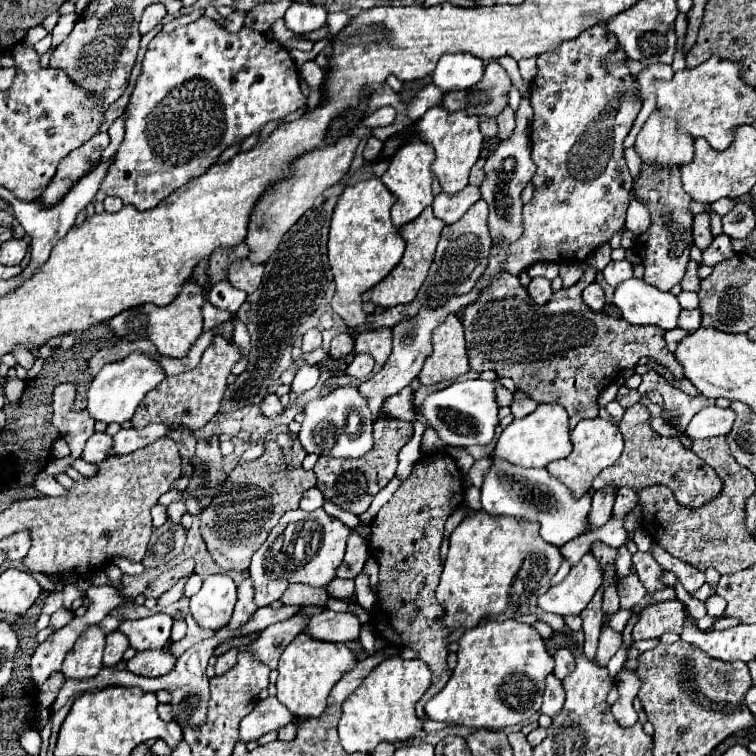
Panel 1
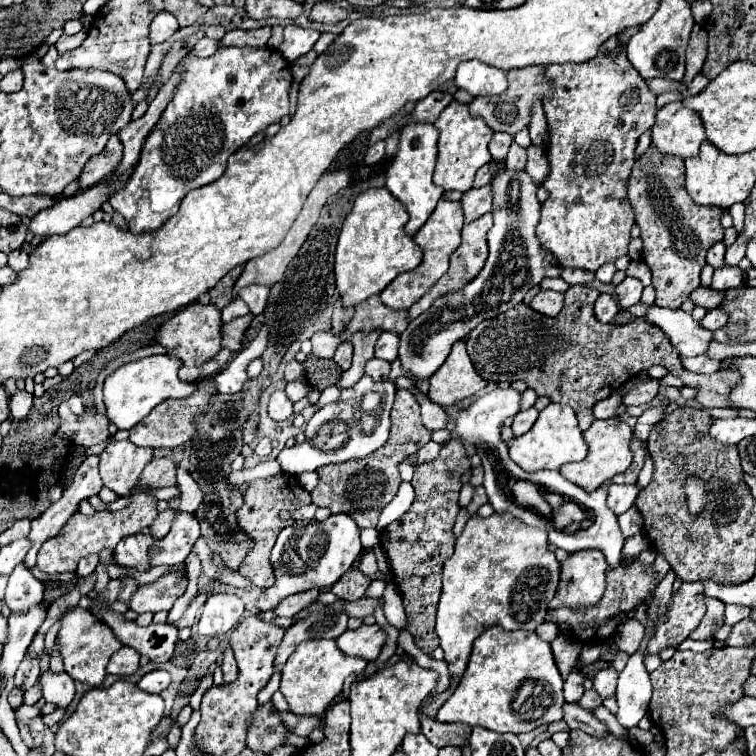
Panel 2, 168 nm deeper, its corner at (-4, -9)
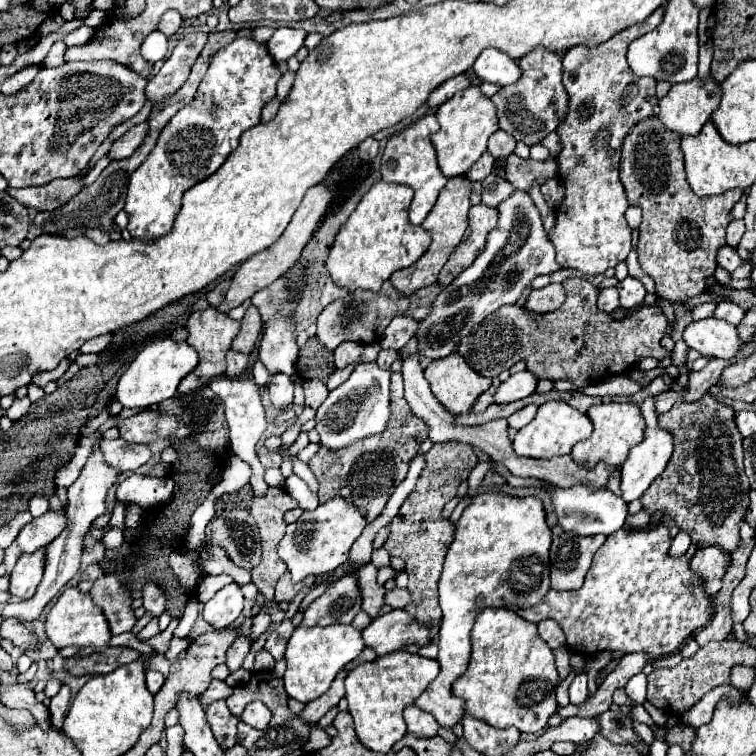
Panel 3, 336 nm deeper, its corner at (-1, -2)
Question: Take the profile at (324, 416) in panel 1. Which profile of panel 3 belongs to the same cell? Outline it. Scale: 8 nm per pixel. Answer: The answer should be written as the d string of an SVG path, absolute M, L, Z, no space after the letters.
M376 363L358 365L348 377L348 381L330 391L328 399L316 409L314 429L320 433L320 447L326 447L328 451L338 451L354 441L382 433L390 419L388 385L390 385L390 371L380 369Z

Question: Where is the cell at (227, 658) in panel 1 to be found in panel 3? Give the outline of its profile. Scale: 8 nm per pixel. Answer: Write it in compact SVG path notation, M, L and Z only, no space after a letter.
M238 637L238 639L228 647L228 651L226 651L226 665L228 665L228 669L230 669L230 671L240 669L244 657L248 655L248 651L250 651L250 641Z

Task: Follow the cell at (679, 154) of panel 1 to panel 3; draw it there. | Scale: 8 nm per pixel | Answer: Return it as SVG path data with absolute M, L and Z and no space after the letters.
M712 77L708 81L692 79L688 83L678 83L660 99L658 119L668 127L668 131L676 131L680 137L694 137L718 107L718 91L720 87Z

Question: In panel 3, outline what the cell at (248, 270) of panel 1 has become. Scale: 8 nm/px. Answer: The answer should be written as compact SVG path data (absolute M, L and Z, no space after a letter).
M284 279L274 281L272 285L260 289L258 293L252 295L252 305L258 307L258 311L262 313L262 321L264 321L264 337L260 341L258 347L258 359L266 365L266 369L270 373L294 373L294 363L298 359L298 347L296 347L296 335L292 333L294 321L292 321L292 313L294 309L290 307L290 299L288 299L288 291L284 285Z

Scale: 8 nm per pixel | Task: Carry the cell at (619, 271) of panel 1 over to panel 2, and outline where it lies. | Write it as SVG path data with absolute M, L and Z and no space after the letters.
M625 278L617 288L615 288L615 294L617 294L617 302L623 310L631 308L633 304L637 304L641 300L641 292L643 292L643 284L637 280L637 278Z

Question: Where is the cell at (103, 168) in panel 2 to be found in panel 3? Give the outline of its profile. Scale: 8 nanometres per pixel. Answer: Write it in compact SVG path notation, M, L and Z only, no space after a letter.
M140 123L136 127L132 127L130 131L126 131L120 139L116 139L112 143L112 147L108 151L108 157L110 159L126 159L126 157L130 157L136 151L136 147L142 143L146 131L148 131L146 123Z

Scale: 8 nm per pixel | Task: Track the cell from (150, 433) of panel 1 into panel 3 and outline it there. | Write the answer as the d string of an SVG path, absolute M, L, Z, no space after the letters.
M100 439L100 451L104 461L120 475L134 473L150 459L150 449L146 445L126 443L124 439Z

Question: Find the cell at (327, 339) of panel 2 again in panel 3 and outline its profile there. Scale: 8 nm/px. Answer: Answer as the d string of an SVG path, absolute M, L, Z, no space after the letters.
M388 281L382 285L380 291L366 291L366 289L356 289L354 293L350 293L346 299L342 301L334 301L330 303L318 317L316 325L316 337L320 343L324 343L326 349L336 349L342 341L360 341L360 343L372 343L372 341L380 341L382 333L386 329L386 325L396 317L396 315L406 315L412 317L416 321L424 319L430 311L430 305L434 301L434 297L442 291L442 287L436 285L428 285L416 293L412 293L410 297L400 295Z

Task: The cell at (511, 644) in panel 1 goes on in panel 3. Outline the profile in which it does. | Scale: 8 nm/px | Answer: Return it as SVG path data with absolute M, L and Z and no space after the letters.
M482 609L472 627L470 665L452 685L452 695L466 701L464 713L492 727L516 727L522 733L538 733L558 709L556 687L554 655L538 637L536 625L518 617L512 609Z

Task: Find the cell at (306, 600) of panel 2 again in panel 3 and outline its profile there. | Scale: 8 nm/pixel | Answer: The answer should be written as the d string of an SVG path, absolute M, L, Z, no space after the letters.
M284 573L282 579L280 579L278 585L276 585L274 601L276 601L276 603L282 603L282 601L288 601L288 603L290 603L302 589L308 589L308 587L312 587L312 585L314 585L314 577L308 577L308 579L304 579L302 583L292 583L292 581L290 581L290 575Z

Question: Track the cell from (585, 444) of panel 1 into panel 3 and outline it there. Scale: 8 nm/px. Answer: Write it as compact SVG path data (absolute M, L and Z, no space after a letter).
M606 399L604 403L592 405L588 409L588 419L594 425L594 433L586 441L578 443L570 453L576 463L584 463L586 467L594 467L598 463L620 467L628 459L630 449L644 439L644 419L640 415L638 405Z

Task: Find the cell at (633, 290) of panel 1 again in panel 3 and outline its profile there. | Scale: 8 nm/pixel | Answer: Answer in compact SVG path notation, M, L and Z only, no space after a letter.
M714 317L702 319L702 321L692 321L684 329L682 337L690 349L698 351L704 357L730 359L742 345L734 325L730 325L726 321L718 321Z

